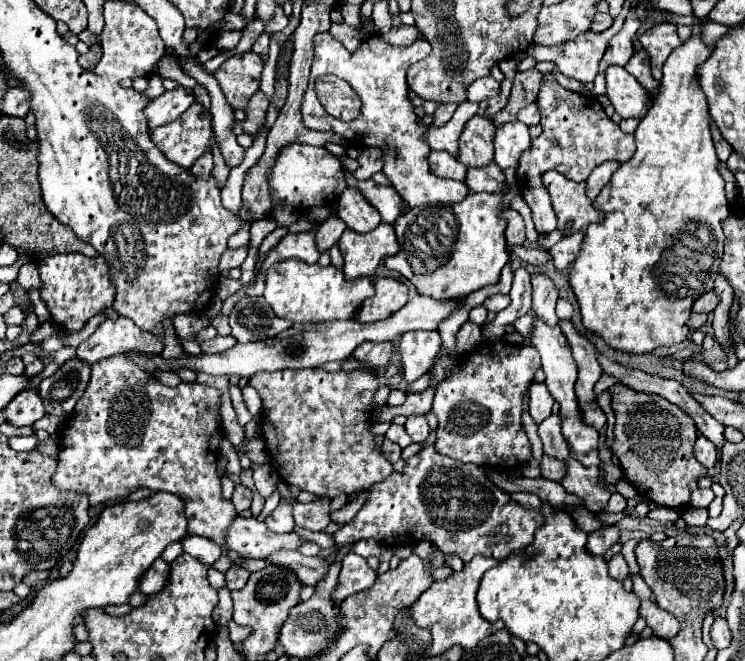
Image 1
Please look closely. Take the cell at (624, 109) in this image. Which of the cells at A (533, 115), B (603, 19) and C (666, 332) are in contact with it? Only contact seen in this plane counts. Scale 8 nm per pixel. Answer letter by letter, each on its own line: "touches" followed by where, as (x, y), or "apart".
A: apart
B: apart
C: touches (649, 108)

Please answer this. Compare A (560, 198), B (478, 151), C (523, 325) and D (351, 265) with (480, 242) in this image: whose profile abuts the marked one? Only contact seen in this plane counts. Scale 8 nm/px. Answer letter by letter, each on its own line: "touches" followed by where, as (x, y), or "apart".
A: apart
B: apart
C: apart
D: touches (397, 242)

